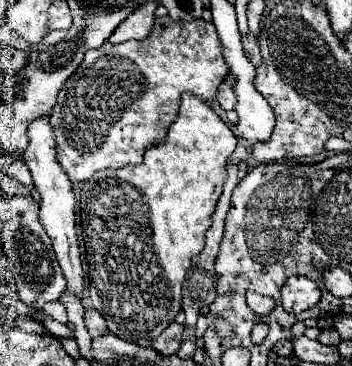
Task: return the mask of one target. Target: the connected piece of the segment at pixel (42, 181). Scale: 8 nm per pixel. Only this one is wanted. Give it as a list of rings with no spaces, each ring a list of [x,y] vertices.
[[[47,117],[35,119],[29,129],[29,147],[25,149],[23,161],[27,163],[31,177],[33,177],[33,185],[37,187],[39,195],[41,195],[41,209],[39,209],[39,221],[43,225],[43,229],[47,231],[47,235],[51,237],[53,243],[53,251],[57,255],[59,267],[67,279],[67,287],[65,291],[75,295],[77,299],[83,297],[83,269],[81,269],[81,259],[79,259],[79,245],[77,245],[77,235],[75,235],[75,197],[73,197],[73,189],[71,189],[71,181],[67,177],[67,173],[61,169],[61,165],[55,159],[55,133],[53,127],[49,123]]]

